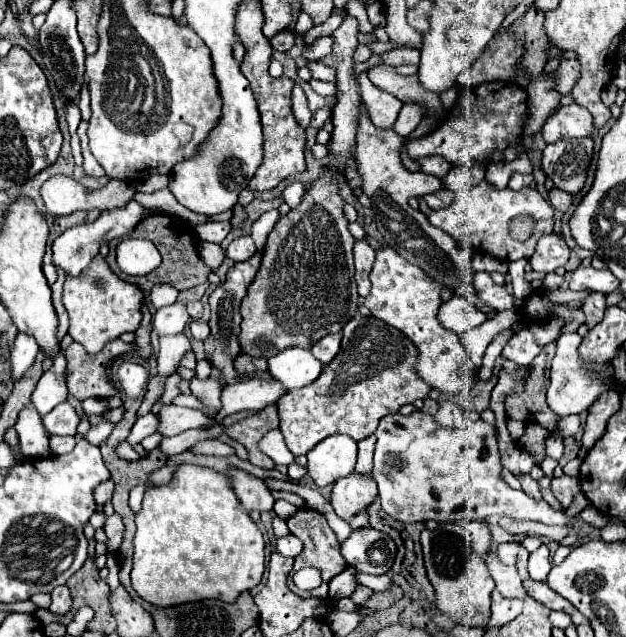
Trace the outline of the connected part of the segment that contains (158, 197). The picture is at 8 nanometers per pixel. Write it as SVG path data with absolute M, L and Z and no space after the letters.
M161 189L161 191L155 191L153 194L136 192L133 199L137 201L139 205L143 205L143 207L151 207L151 205L155 205L157 209L163 209L163 211L169 213L171 217L181 219L181 221L189 223L191 227L197 227L197 225L209 223L209 217L205 217L205 215L195 215L193 211L185 209L183 205L179 205L179 203L175 201L175 197L171 195L169 189Z

